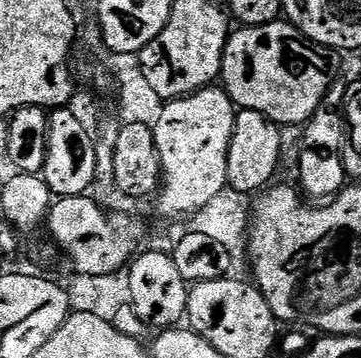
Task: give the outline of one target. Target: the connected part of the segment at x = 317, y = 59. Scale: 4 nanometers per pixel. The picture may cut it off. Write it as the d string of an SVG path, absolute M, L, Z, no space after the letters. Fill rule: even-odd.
M285 19L266 25L246 25L238 30L230 32L219 78L229 98L238 110L259 111L278 126L304 126L338 80L338 54L326 45L316 45Z

